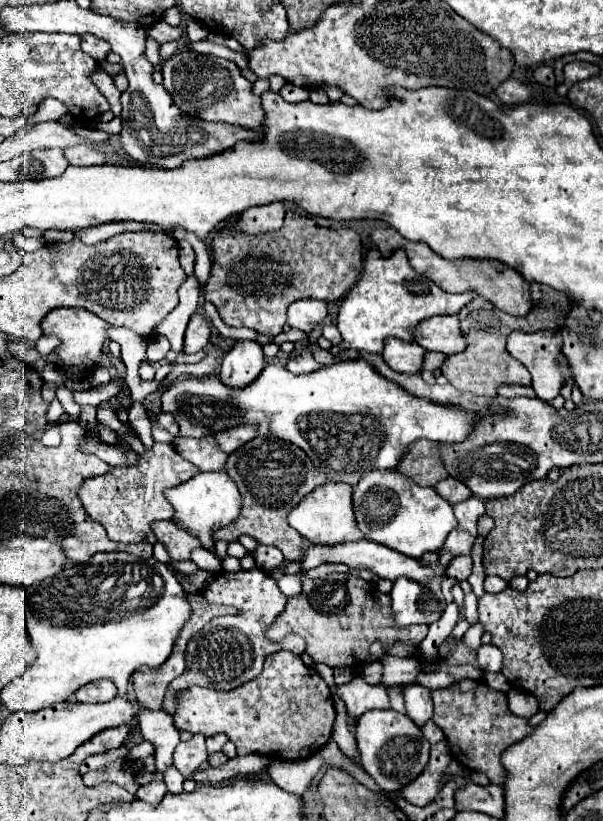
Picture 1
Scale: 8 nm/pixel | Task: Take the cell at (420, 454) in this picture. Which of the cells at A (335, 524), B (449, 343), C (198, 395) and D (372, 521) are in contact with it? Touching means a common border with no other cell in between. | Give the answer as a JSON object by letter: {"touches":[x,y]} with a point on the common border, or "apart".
{"A":"apart","B":"apart","C":{"touches":[412,442]},"D":{"touches":[413,479]}}

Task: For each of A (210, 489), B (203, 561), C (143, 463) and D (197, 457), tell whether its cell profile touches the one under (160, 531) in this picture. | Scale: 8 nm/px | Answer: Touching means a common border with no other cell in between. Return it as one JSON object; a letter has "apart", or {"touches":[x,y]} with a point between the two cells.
{"A":{"touches":[186,531]},"B":{"touches":[192,550]},"C":{"touches":[154,522]},"D":"apart"}

